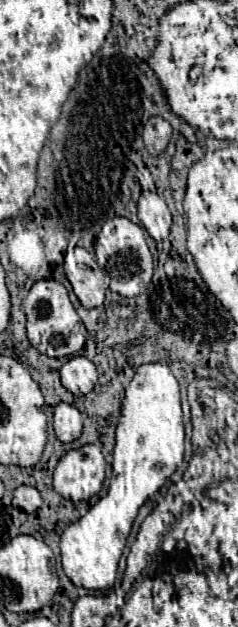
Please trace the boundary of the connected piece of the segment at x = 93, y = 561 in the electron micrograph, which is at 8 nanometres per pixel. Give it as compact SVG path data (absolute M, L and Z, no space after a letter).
M163 363L141 365L125 389L121 417L117 423L109 491L87 511L87 515L71 523L61 535L61 563L73 585L85 589L113 587L117 563L131 533L135 513L181 465L183 439L185 433L177 379Z

